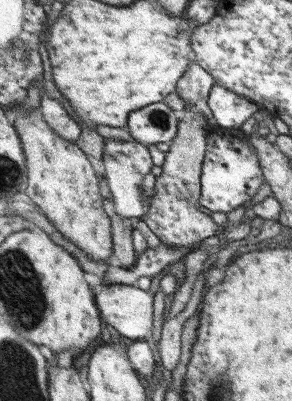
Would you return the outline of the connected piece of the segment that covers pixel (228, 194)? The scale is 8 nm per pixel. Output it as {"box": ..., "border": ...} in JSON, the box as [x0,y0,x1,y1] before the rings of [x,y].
{"box":[201,128,266,212],"border":[[[209,128],[201,173],[201,199],[207,212],[231,212],[251,201],[266,182],[251,136],[243,128]]]}

